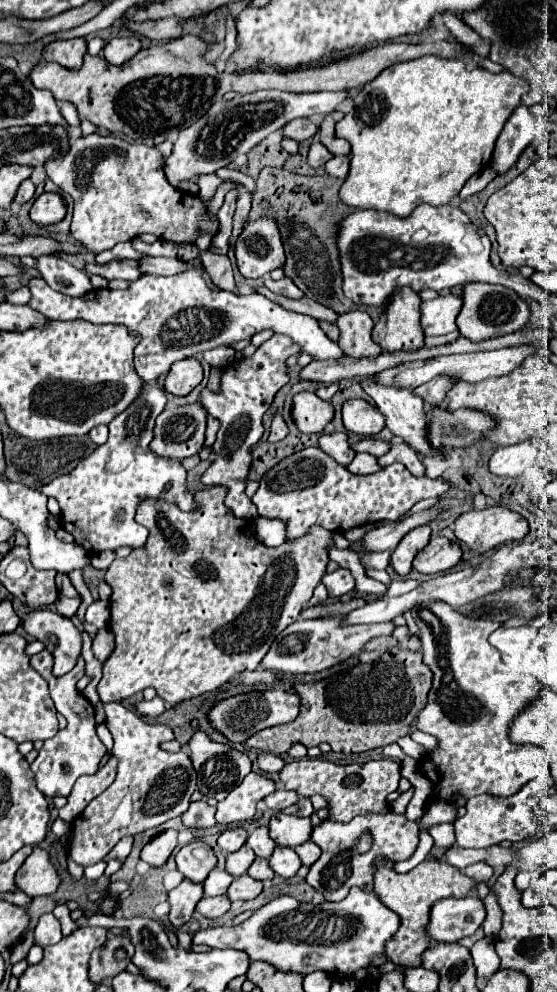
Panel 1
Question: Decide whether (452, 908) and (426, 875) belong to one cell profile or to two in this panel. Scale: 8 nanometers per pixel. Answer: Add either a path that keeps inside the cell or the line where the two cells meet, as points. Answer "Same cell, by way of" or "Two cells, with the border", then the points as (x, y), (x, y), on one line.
Two cells, with the border (433, 942), (427, 932), (433, 904), (445, 898), (457, 897), (459, 899), (472, 895)

